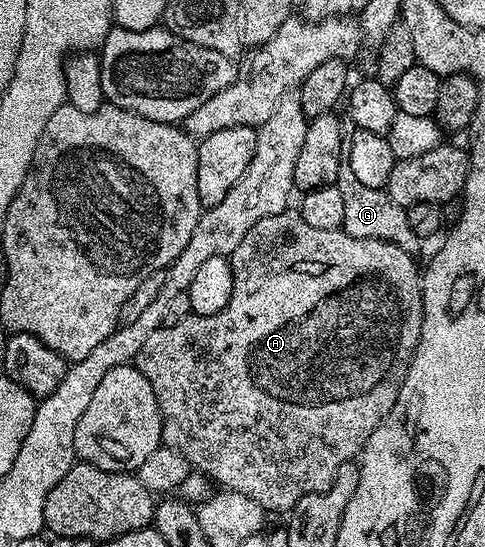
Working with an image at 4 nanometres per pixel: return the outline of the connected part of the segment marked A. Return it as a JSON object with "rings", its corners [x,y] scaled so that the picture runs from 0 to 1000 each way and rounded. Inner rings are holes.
{"rings":[[[606,384],[561,391],[561,399],[536,399],[536,406],[528,406],[528,413],[503,428],[503,442],[487,450],[470,473],[482,488],[482,536],[470,559],[462,559],[454,574],[394,574],[371,589],[326,600],[322,611],[311,611],[305,625],[289,633],[280,671],[297,691],[305,691],[313,720],[322,720],[334,759],[334,810],[340,817],[371,823],[371,830],[388,837],[394,857],[433,872],[452,894],[511,903],[511,910],[536,918],[551,938],[596,938],[610,918],[619,918],[619,910],[676,896],[693,874],[693,859],[744,828],[759,801],[767,801],[767,786],[775,786],[808,742],[816,742],[825,706],[841,684],[841,669],[870,609],[870,497],[866,483],[862,490],[854,477],[856,470],[808,442],[775,435],[726,435],[726,428],[707,424],[703,417],[652,420],[652,413],[635,413],[623,393]]]}

